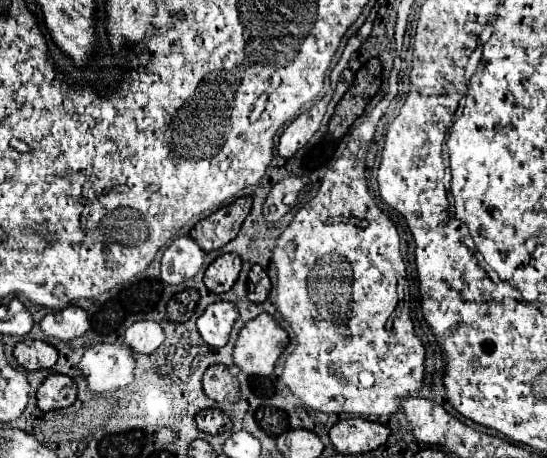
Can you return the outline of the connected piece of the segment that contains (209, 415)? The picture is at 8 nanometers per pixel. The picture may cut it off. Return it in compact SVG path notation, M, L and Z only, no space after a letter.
M204 409L204 411L200 411L196 415L196 423L198 423L198 429L202 433L212 433L212 435L232 429L230 417L220 409Z

